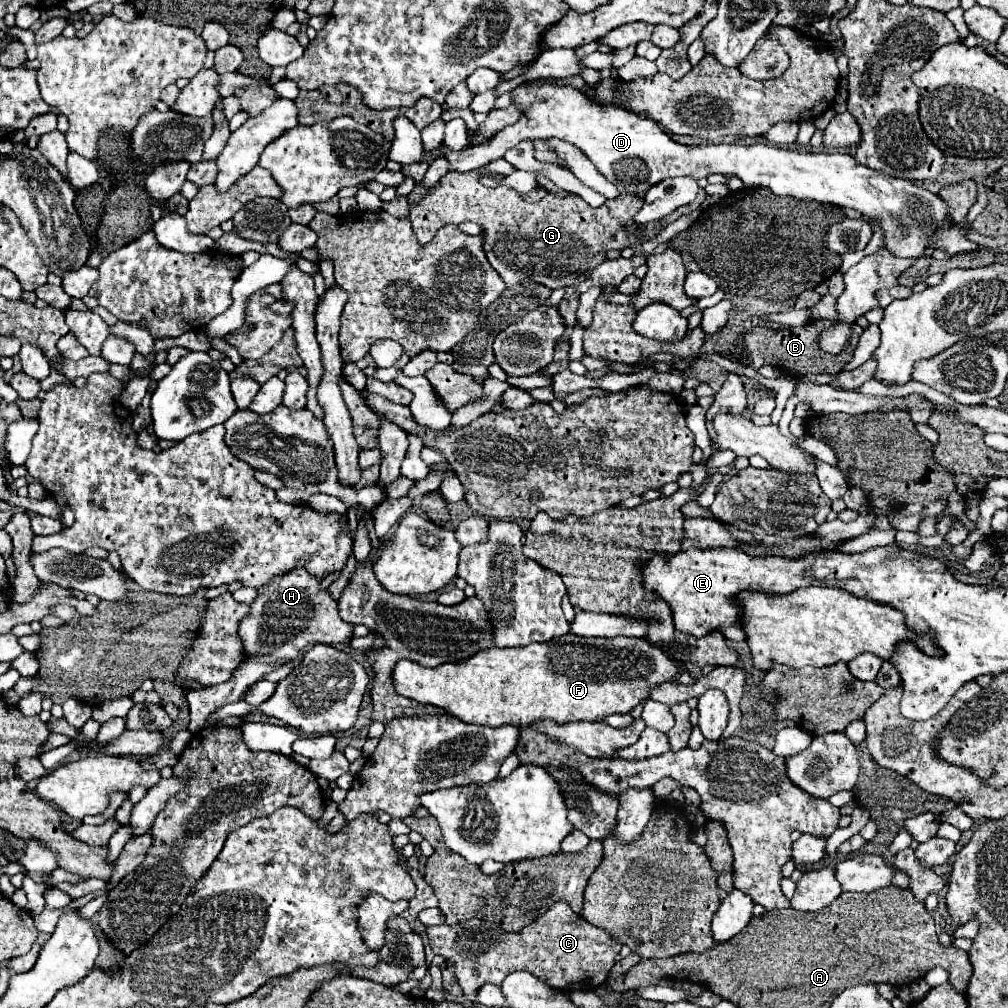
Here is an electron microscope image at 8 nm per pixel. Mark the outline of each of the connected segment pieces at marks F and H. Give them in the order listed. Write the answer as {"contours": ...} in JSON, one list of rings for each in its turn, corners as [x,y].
{"contours":[[[[564,634],[560,636],[558,640],[550,640],[548,644],[530,644],[526,648],[498,648],[498,646],[492,646],[492,648],[486,648],[466,660],[460,660],[460,662],[446,662],[438,668],[426,668],[414,660],[398,660],[394,670],[392,670],[392,684],[396,688],[396,692],[400,696],[406,696],[406,698],[412,698],[416,702],[422,702],[422,704],[432,704],[432,706],[438,706],[442,710],[446,710],[448,714],[454,714],[458,716],[460,720],[468,722],[468,724],[484,724],[484,726],[500,726],[500,724],[516,724],[516,726],[530,726],[534,720],[538,718],[550,718],[550,720],[556,720],[560,724],[566,724],[566,722],[576,722],[576,720],[586,720],[586,722],[600,722],[604,716],[608,714],[624,714],[624,712],[630,712],[638,702],[642,700],[648,700],[648,690],[654,686],[654,684],[662,684],[666,680],[670,680],[674,674],[678,672],[676,664],[660,650],[660,648],[654,648],[652,644],[648,644],[646,638],[584,638],[584,636],[574,636],[574,634]]],[[[296,568],[294,572],[288,572],[288,576],[276,576],[270,580],[270,584],[264,584],[258,590],[256,600],[250,604],[250,616],[246,616],[246,620],[242,620],[238,626],[238,636],[246,648],[246,660],[242,662],[242,668],[238,668],[238,672],[234,672],[226,684],[210,686],[204,690],[188,690],[186,694],[190,702],[190,732],[196,732],[210,712],[230,702],[238,702],[250,684],[262,680],[262,676],[268,672],[296,660],[308,644],[320,642],[346,646],[354,638],[354,626],[346,624],[338,616],[338,604],[330,592],[322,588],[322,584],[324,580],[314,580],[306,568]]]]}

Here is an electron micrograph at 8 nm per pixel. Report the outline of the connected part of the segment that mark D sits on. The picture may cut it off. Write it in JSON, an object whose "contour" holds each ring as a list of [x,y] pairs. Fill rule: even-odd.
{"contour":[[[544,84],[540,88],[518,88],[514,90],[514,104],[524,108],[526,116],[520,122],[500,130],[490,144],[468,146],[462,152],[446,152],[452,166],[450,170],[476,170],[490,160],[502,158],[506,150],[522,140],[560,138],[578,146],[596,166],[596,170],[618,188],[618,192],[646,192],[660,180],[674,176],[706,178],[712,172],[732,174],[742,178],[744,186],[766,186],[776,196],[794,196],[800,200],[818,200],[854,208],[866,220],[876,222],[884,230],[884,246],[890,248],[894,256],[902,258],[928,256],[932,250],[930,240],[952,224],[950,212],[946,212],[946,200],[942,200],[938,194],[932,194],[910,180],[892,178],[884,172],[866,168],[848,154],[798,152],[768,144],[682,146],[660,130],[650,118],[634,116],[614,106],[600,106],[570,86]]]}

